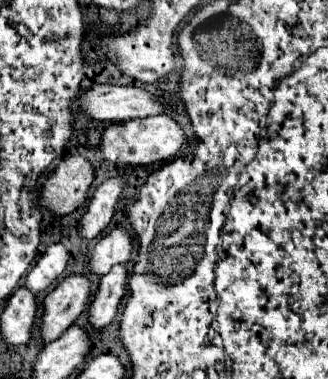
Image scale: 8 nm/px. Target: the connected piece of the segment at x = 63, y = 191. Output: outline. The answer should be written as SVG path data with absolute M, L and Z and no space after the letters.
M67 156L41 188L41 206L53 214L71 214L83 206L89 186L95 180L95 168L83 156Z

